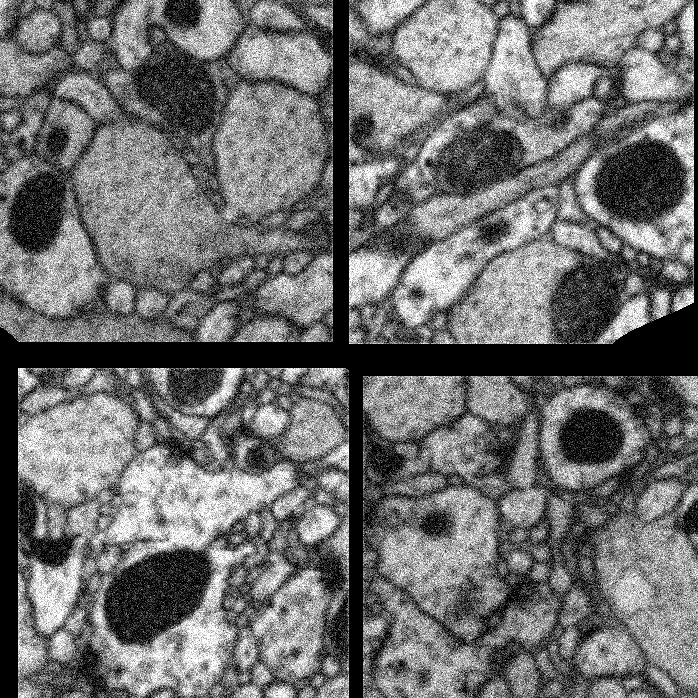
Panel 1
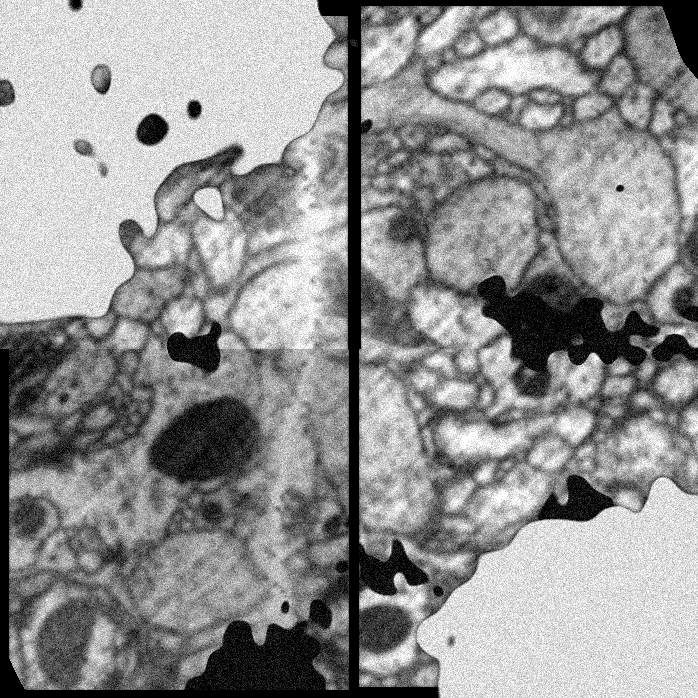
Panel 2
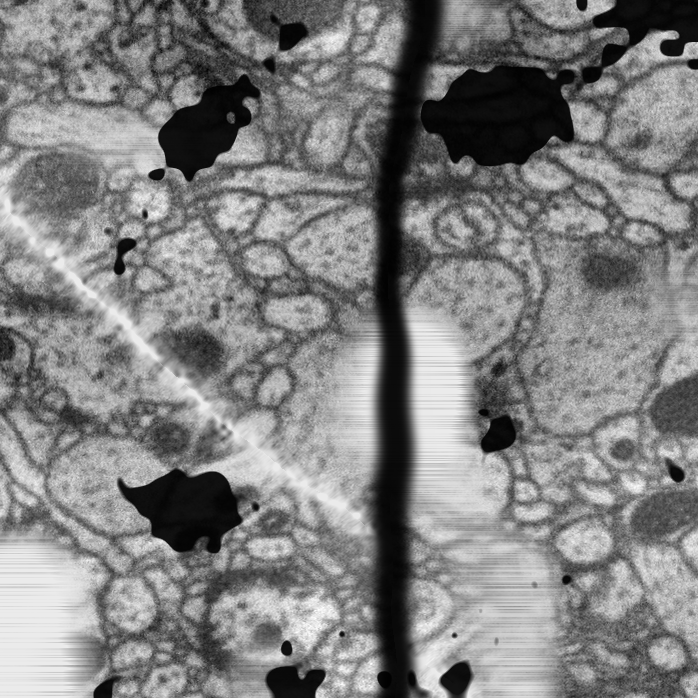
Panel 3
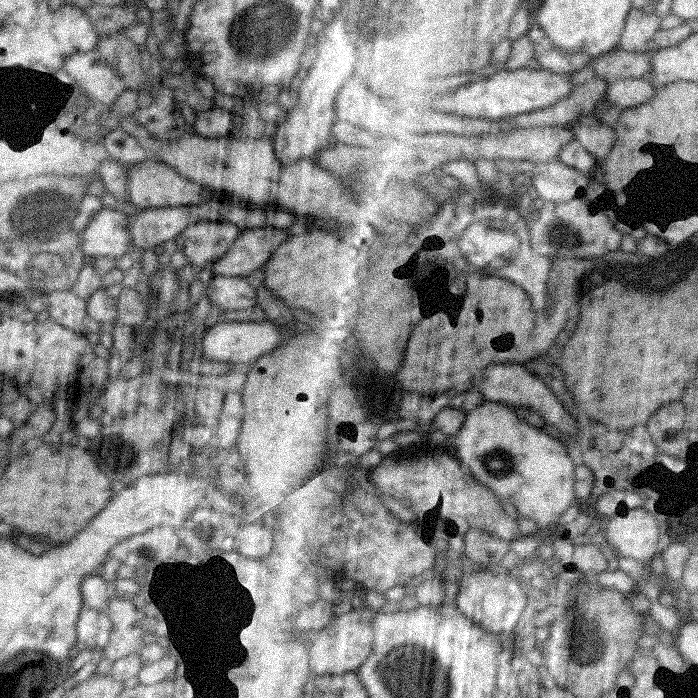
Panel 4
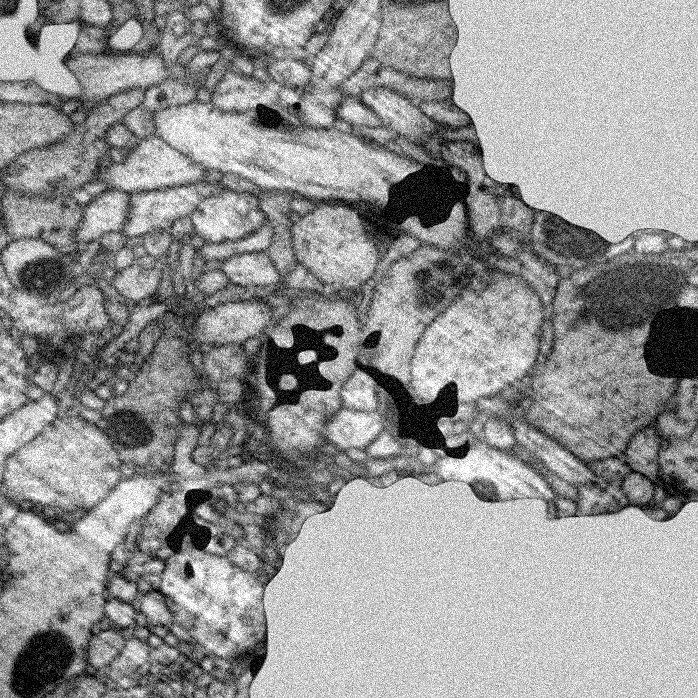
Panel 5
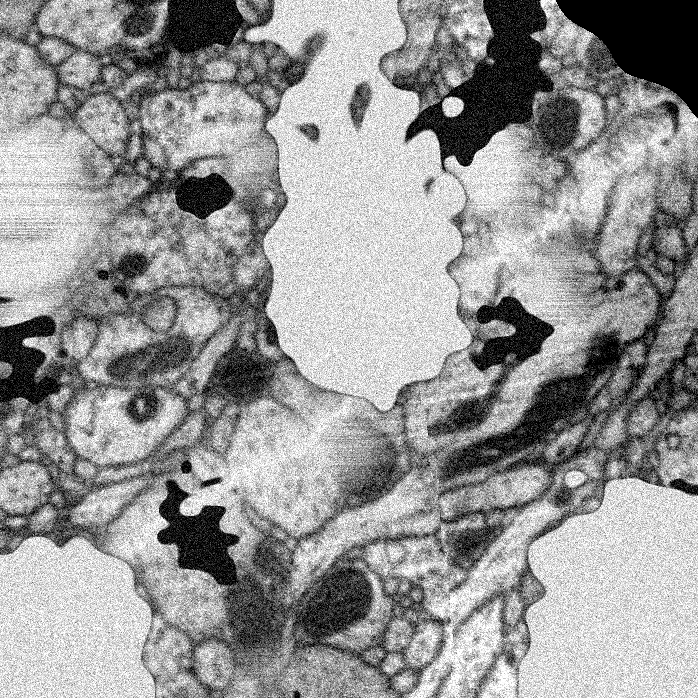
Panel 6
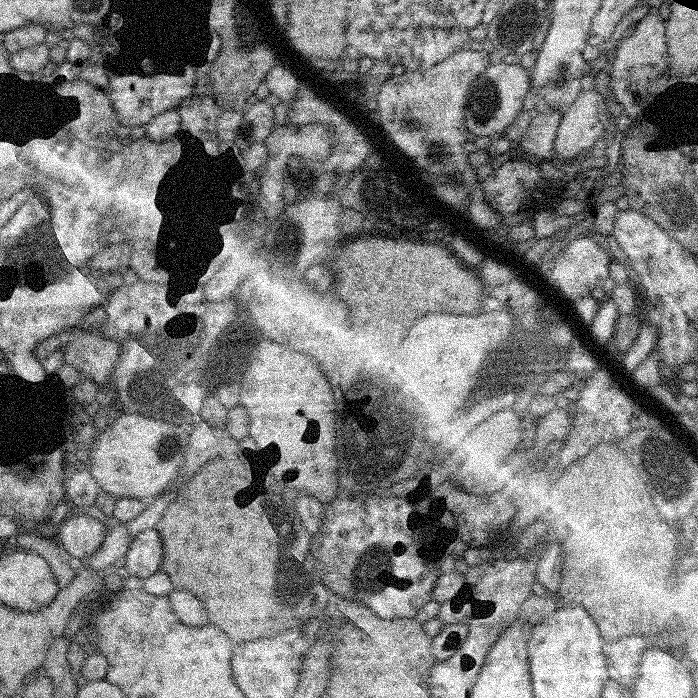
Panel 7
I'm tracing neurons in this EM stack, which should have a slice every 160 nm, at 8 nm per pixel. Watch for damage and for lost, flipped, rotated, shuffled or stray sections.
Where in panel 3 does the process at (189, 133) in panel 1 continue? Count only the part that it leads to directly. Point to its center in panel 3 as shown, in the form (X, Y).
(500, 406)

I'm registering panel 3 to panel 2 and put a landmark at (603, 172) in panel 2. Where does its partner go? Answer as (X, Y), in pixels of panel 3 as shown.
(617, 297)

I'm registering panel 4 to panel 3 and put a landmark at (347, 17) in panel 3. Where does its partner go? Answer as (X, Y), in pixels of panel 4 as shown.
(303, 49)

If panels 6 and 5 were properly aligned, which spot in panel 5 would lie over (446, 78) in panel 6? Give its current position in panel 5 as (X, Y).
(71, 395)

